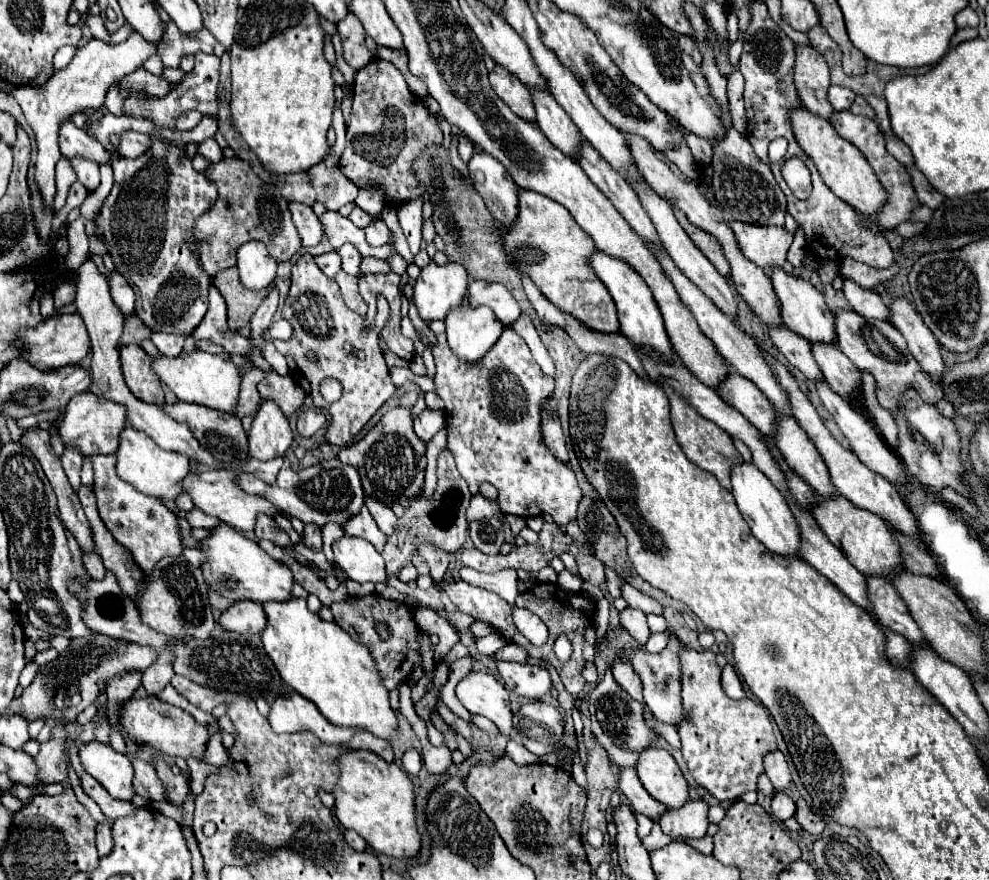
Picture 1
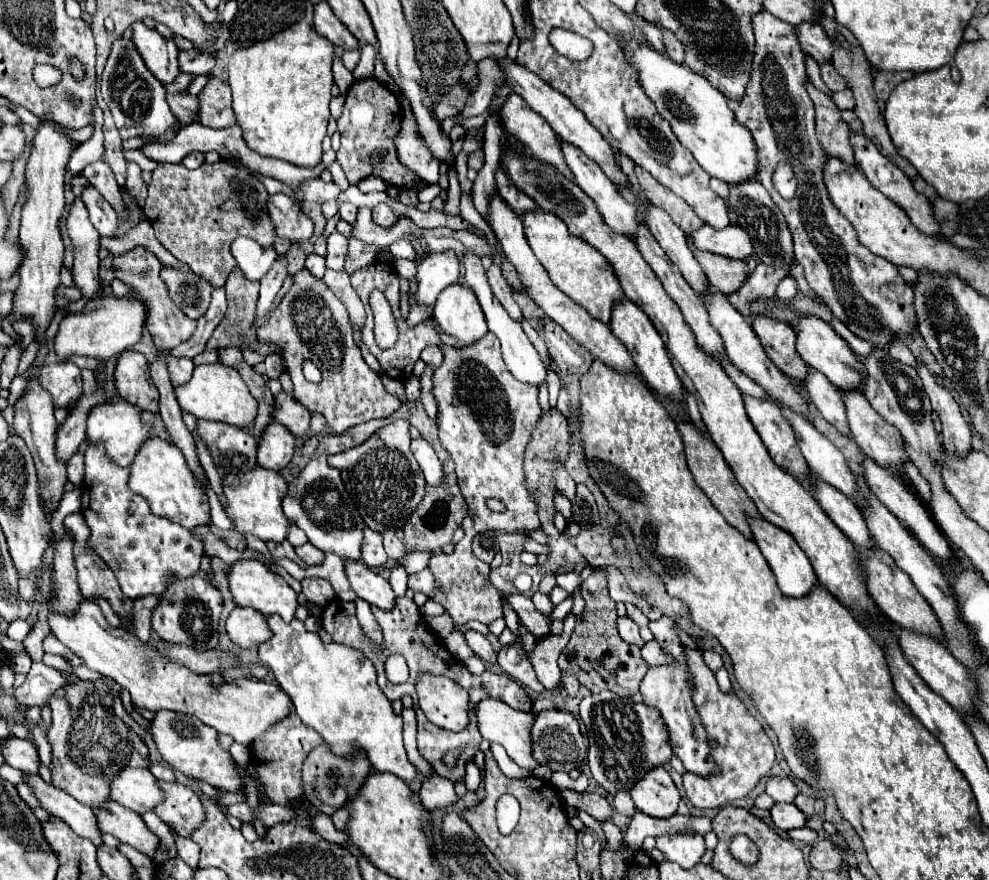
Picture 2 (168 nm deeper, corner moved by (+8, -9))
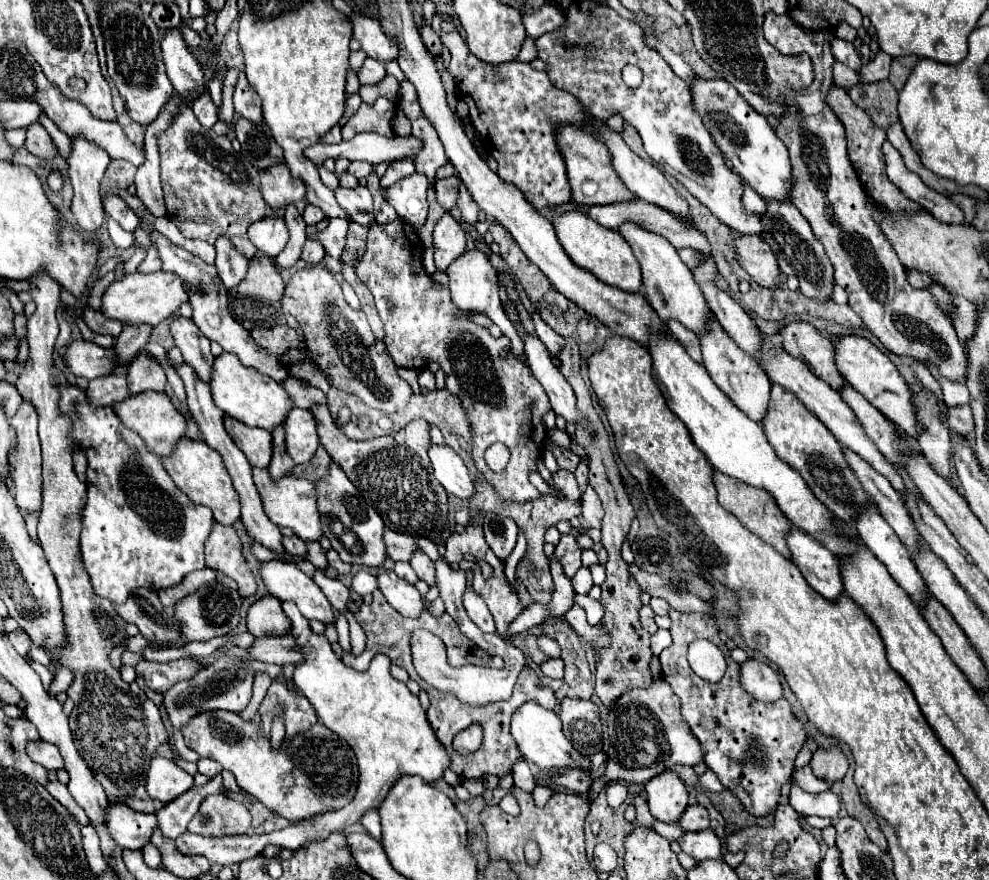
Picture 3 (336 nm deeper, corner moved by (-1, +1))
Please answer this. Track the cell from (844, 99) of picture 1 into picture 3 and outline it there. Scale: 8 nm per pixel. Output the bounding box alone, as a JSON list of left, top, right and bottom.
[858,52,892,84]

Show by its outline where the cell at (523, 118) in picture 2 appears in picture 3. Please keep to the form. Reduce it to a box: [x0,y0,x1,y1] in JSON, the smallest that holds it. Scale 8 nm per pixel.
[556,124,634,206]

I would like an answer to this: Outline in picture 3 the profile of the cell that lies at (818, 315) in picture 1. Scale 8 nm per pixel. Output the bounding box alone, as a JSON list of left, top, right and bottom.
[832,336,916,436]

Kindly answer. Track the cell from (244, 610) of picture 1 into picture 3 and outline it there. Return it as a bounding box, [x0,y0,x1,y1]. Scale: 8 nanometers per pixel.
[246,596,290,636]

